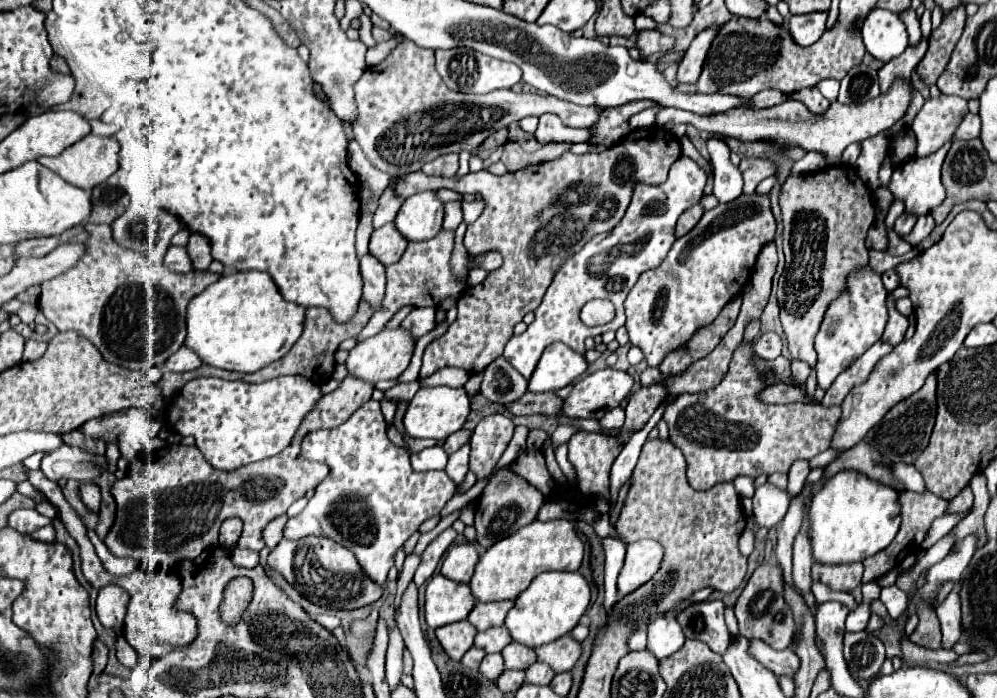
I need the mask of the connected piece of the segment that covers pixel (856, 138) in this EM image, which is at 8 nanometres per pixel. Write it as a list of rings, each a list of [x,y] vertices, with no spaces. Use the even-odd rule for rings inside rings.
[[[895,82],[893,88],[885,96],[877,96],[875,100],[853,104],[853,106],[833,102],[825,114],[813,114],[807,110],[803,102],[789,98],[783,104],[771,106],[771,108],[761,108],[761,110],[733,108],[733,110],[717,112],[717,114],[695,114],[695,112],[679,110],[679,108],[661,108],[657,112],[657,124],[665,130],[671,130],[675,124],[691,124],[705,132],[713,132],[719,136],[733,136],[733,138],[749,140],[749,142],[771,140],[779,146],[799,144],[807,150],[819,150],[827,154],[829,164],[839,164],[841,162],[839,156],[845,146],[877,136],[879,132],[885,132],[887,128],[891,128],[907,110],[909,100],[911,100],[909,88],[903,82]]]

